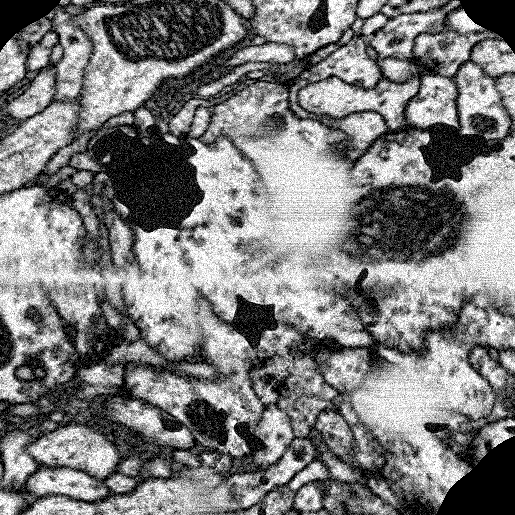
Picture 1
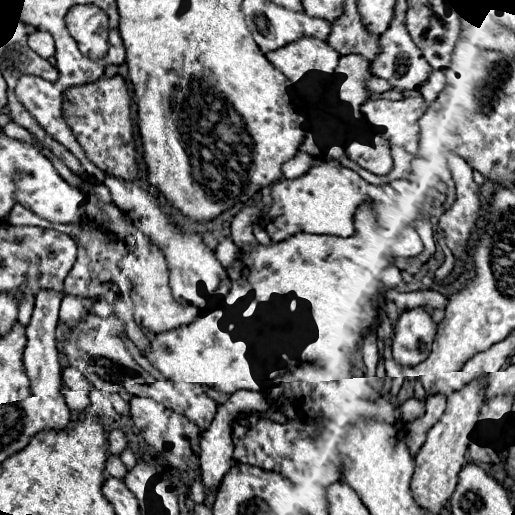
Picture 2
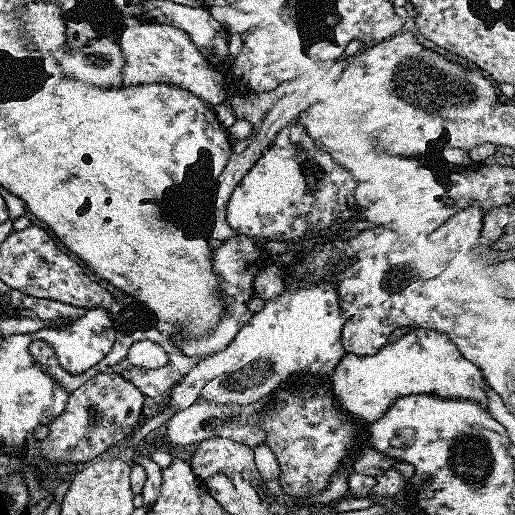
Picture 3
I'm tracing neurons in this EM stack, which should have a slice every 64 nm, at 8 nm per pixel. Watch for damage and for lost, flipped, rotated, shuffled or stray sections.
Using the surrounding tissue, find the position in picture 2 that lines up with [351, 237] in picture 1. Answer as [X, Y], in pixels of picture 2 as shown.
[219, 180]

